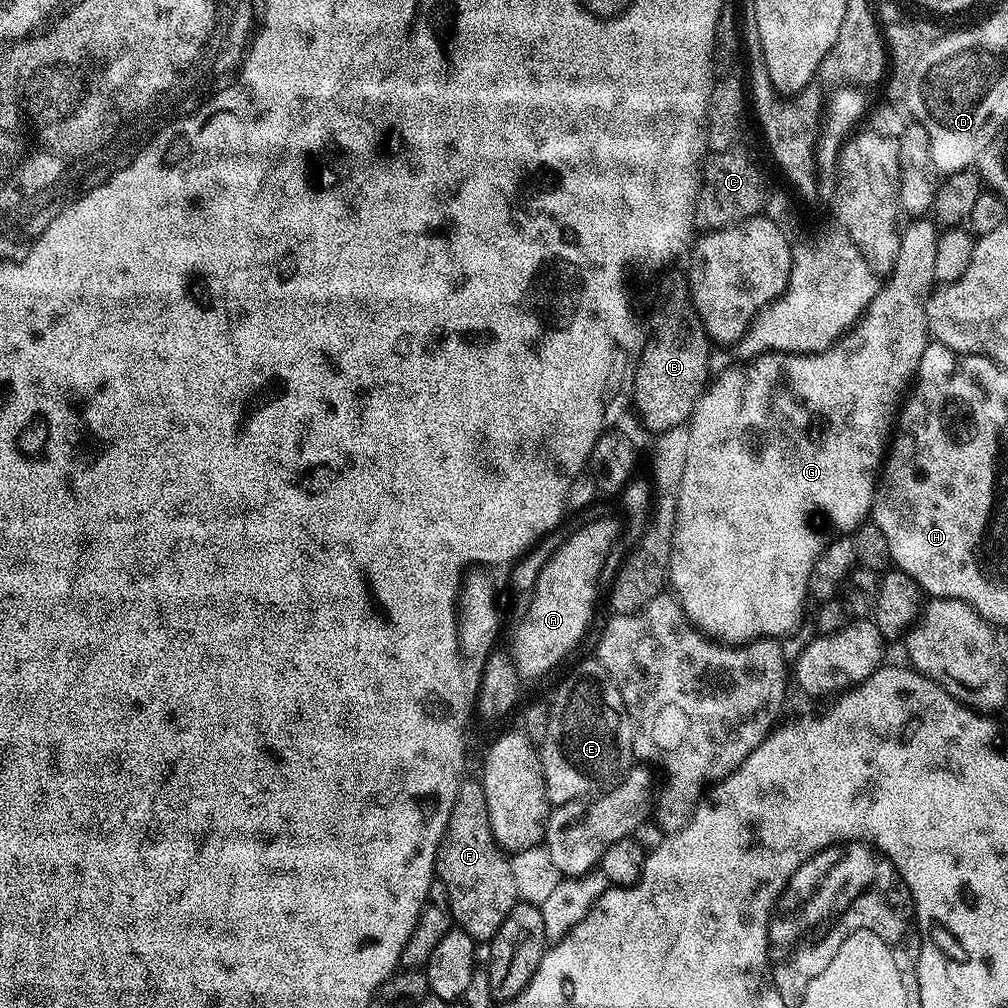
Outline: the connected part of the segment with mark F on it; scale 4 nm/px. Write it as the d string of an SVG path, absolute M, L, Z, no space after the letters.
M465 778L458 786L436 855L435 879L439 887L440 884L444 887L442 896L455 927L477 942L492 941L498 934L498 926L506 922L506 914L518 903L512 861L494 838L484 785L479 779Z

